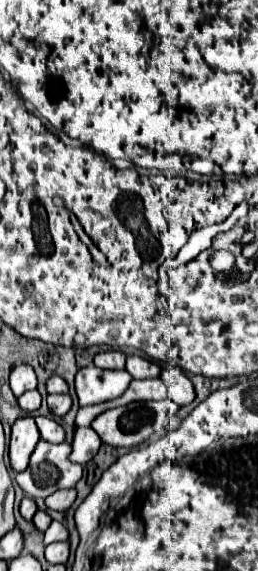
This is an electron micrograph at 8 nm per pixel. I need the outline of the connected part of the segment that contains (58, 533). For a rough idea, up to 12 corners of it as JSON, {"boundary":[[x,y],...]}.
{"boundary":[[59,521],[45,531],[45,545],[67,541],[69,531]]}

